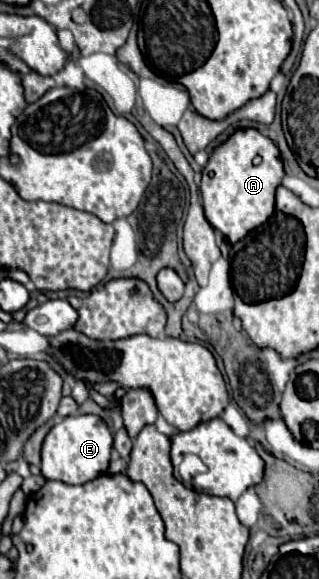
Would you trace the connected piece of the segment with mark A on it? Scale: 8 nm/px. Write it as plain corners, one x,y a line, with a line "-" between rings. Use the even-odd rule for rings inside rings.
256,129
236,131
226,143
216,147
208,165
202,171
202,205
208,223
220,231
226,241
238,243
252,229
266,223
274,213
274,193
282,183
284,167
278,147
-
254,157
260,157
260,165
254,165

